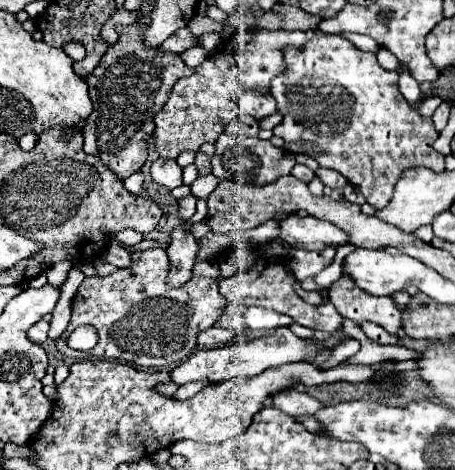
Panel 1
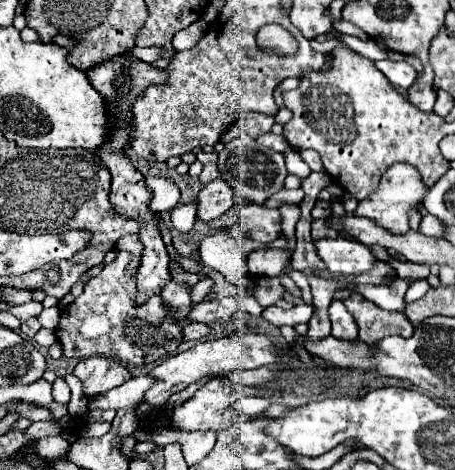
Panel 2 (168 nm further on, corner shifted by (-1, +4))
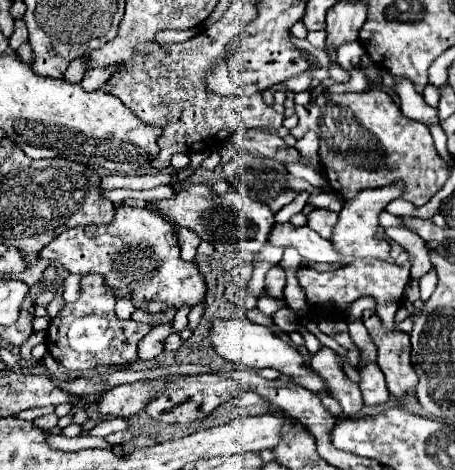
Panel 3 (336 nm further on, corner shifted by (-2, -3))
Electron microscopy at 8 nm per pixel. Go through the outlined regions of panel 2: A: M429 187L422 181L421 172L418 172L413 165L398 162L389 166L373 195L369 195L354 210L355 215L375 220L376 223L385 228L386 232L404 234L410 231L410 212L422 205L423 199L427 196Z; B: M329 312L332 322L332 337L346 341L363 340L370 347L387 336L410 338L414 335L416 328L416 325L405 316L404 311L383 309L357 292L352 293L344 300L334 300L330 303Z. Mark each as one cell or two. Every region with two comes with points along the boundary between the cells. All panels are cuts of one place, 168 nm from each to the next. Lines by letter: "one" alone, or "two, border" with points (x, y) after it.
A: one
B: two, border (342, 300), (342, 304), (356, 323), (359, 339)

